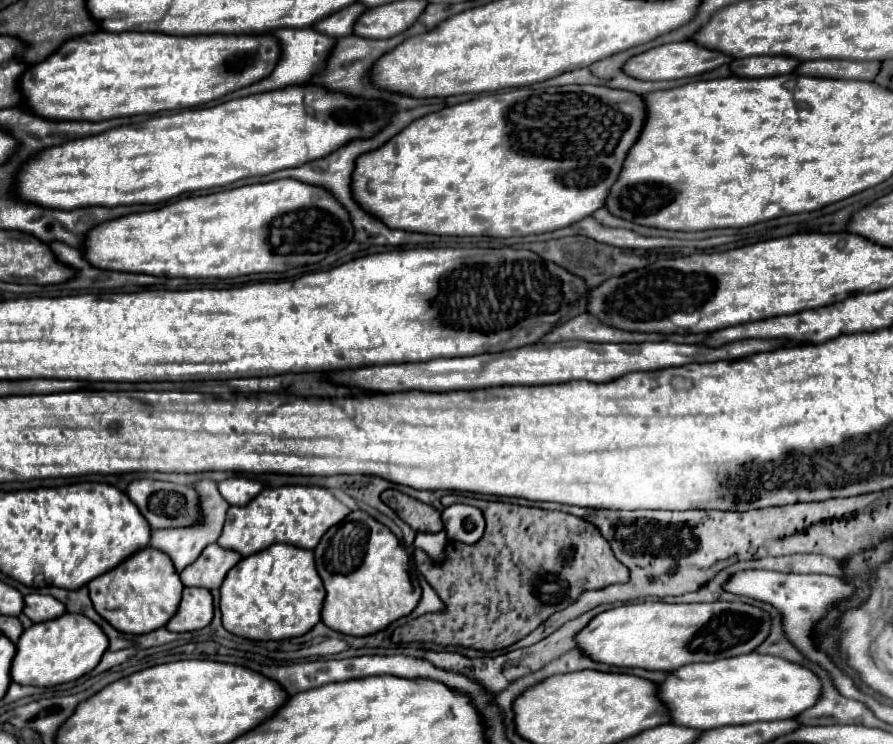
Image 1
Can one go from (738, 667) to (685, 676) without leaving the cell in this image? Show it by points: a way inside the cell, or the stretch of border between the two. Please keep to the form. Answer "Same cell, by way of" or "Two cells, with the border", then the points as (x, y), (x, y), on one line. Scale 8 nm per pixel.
Same cell, by way of (741, 670), (724, 679), (707, 674)

